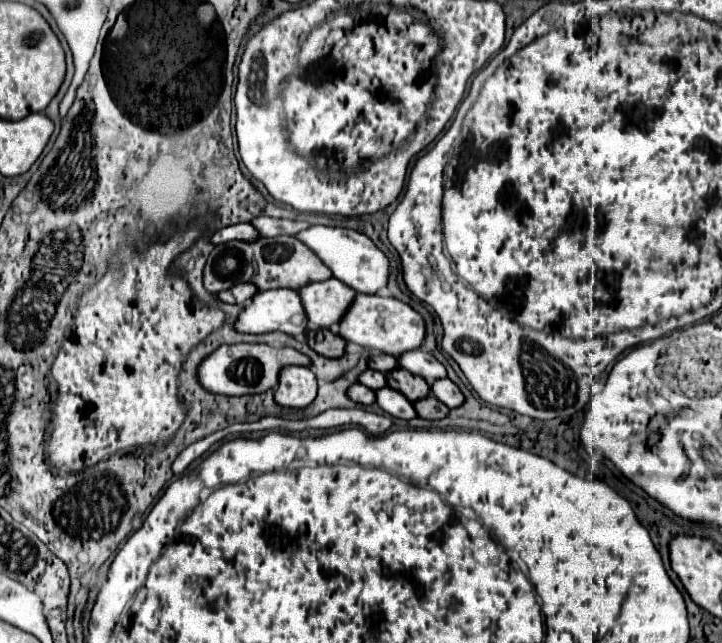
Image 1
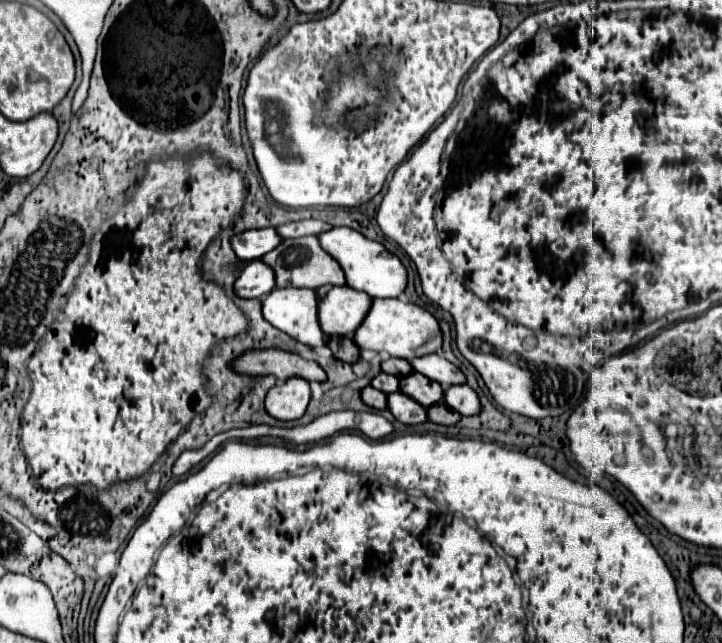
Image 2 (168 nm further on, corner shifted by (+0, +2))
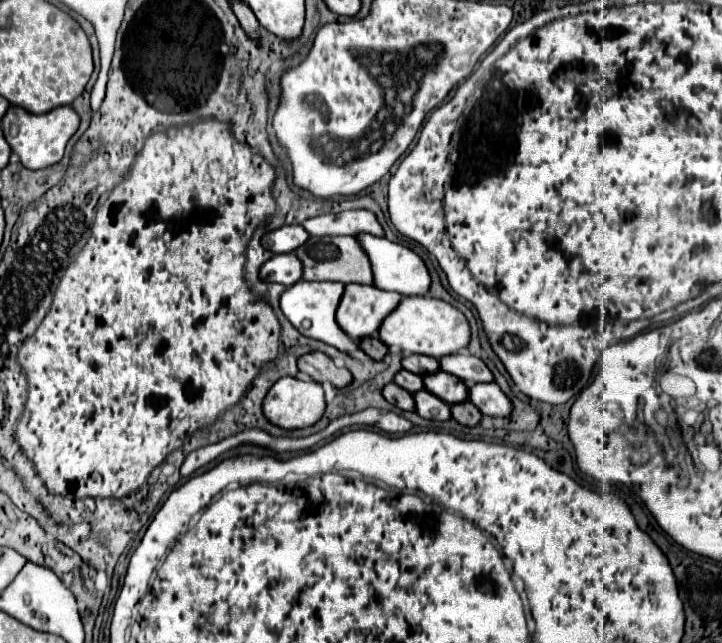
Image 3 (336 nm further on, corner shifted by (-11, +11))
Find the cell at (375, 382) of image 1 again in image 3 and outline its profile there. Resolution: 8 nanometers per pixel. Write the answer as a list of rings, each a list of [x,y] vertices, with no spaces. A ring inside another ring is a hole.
[[[404,369],[394,377],[394,383],[400,385],[402,389],[410,391],[410,393],[418,393],[420,389],[424,389],[422,377],[420,377],[420,375],[414,375],[414,373],[410,373],[410,371],[404,371]]]

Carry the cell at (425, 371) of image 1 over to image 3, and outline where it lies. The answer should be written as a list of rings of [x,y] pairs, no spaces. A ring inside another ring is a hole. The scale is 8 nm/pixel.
[[[470,353],[446,355],[446,357],[440,359],[440,365],[442,365],[444,371],[460,377],[468,387],[472,387],[476,383],[492,383],[494,381],[494,375],[484,365],[484,361],[470,355]]]

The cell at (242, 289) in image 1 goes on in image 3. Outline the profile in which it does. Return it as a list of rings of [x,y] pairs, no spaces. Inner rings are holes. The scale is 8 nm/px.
[[[294,253],[286,255],[274,255],[270,261],[266,261],[260,269],[260,277],[270,283],[282,283],[286,287],[294,285],[302,279],[302,265],[300,259]]]

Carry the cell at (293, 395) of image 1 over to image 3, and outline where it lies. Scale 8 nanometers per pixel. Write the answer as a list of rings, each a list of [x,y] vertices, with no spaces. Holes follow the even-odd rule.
[[[282,377],[272,385],[272,389],[264,397],[264,417],[272,425],[278,425],[286,431],[312,427],[314,423],[318,423],[322,419],[324,409],[326,409],[324,389],[316,381],[300,381],[296,377]]]

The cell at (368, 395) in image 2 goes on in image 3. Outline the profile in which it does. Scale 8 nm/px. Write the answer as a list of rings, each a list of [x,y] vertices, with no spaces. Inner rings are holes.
[[[390,383],[390,385],[384,387],[382,393],[384,393],[384,399],[388,403],[396,405],[398,409],[402,409],[402,411],[414,411],[414,397],[406,389],[400,389],[394,383]]]

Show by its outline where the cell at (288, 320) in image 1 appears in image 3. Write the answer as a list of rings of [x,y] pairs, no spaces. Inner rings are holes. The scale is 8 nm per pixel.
[[[298,281],[290,289],[286,289],[280,297],[280,309],[286,315],[286,319],[304,335],[310,339],[324,341],[326,345],[332,345],[344,353],[350,353],[358,349],[358,343],[350,339],[340,325],[336,323],[336,309],[340,303],[340,297],[344,293],[344,285],[340,283],[314,283],[314,281]]]

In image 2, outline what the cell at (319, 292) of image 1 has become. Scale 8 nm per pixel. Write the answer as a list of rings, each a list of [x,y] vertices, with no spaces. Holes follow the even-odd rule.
[[[325,286],[317,290],[319,324],[325,336],[355,332],[371,306],[371,296],[349,286]]]

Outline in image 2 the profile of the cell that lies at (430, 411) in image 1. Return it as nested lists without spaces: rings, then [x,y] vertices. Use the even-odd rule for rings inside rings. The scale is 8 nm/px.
[[[439,402],[439,406],[429,406],[427,408],[427,416],[431,422],[435,424],[445,424],[445,426],[451,426],[451,424],[457,424],[461,414],[451,410],[445,402]]]

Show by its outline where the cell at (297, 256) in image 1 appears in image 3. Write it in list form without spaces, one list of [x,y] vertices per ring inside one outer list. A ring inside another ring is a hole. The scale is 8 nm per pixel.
[[[310,237],[302,247],[298,247],[296,255],[304,263],[306,281],[340,281],[346,285],[348,283],[374,285],[370,259],[362,251],[360,241],[356,237]]]

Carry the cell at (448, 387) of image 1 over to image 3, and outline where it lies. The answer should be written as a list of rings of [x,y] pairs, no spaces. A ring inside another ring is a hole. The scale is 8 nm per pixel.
[[[478,383],[470,387],[470,401],[488,417],[510,417],[512,403],[496,383]]]

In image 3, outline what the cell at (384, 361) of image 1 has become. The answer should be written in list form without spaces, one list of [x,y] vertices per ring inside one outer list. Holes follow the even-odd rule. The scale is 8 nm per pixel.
[[[408,355],[408,357],[404,357],[402,365],[404,365],[406,371],[416,373],[416,375],[420,375],[420,377],[424,377],[424,375],[428,375],[428,373],[440,371],[440,361],[428,357],[428,355]]]

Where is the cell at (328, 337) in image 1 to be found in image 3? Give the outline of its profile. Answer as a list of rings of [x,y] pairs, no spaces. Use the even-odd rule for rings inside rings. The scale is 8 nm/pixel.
[[[366,337],[366,339],[362,339],[362,341],[360,341],[360,347],[362,347],[362,351],[364,351],[368,357],[372,357],[372,359],[376,359],[376,361],[382,361],[384,355],[388,353],[388,347],[386,347],[382,341],[378,341],[376,337]]]

